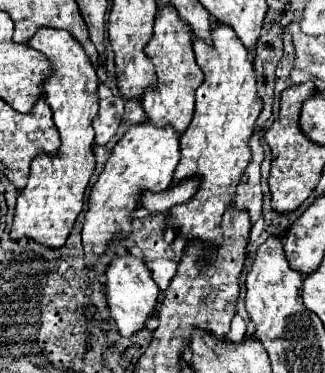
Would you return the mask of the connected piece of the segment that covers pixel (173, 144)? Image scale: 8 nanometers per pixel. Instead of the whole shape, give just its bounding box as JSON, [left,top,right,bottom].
[83,121,179,265]

